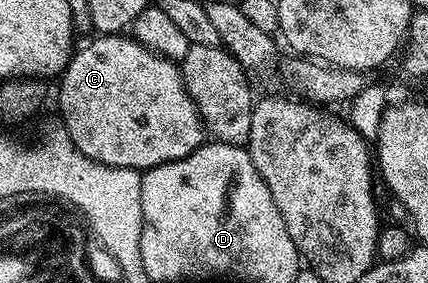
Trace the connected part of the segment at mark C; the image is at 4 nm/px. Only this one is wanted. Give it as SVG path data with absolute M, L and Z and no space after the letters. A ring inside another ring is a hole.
M101 34L81 51L79 48L58 82L60 115L64 118L62 126L79 151L96 163L147 169L178 161L197 151L205 142L204 123L186 89L179 66L151 47L143 47L127 34Z

